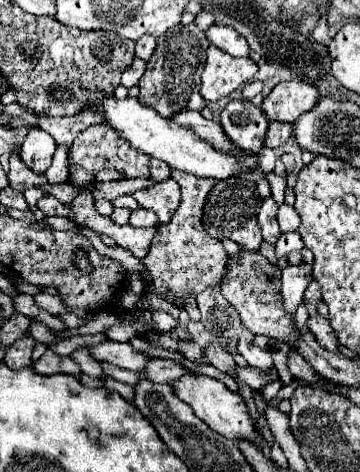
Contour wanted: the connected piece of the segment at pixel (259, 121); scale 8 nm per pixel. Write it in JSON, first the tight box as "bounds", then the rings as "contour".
{"bounds":[221,99,269,155],"contour":[[[247,99],[231,101],[221,113],[221,125],[227,137],[243,151],[259,155],[265,147],[269,119],[263,109]]]}

